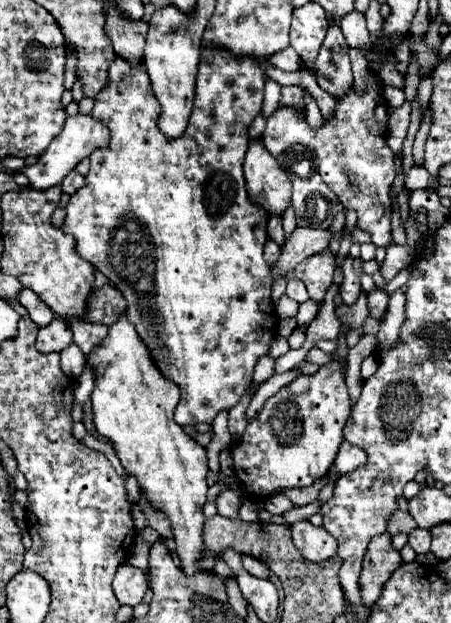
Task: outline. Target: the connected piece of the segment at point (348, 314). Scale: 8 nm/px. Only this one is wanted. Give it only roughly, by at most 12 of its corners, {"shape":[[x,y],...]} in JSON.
{"shape":[[366,292],[352,306],[336,306],[344,326],[360,330],[368,318]]}

